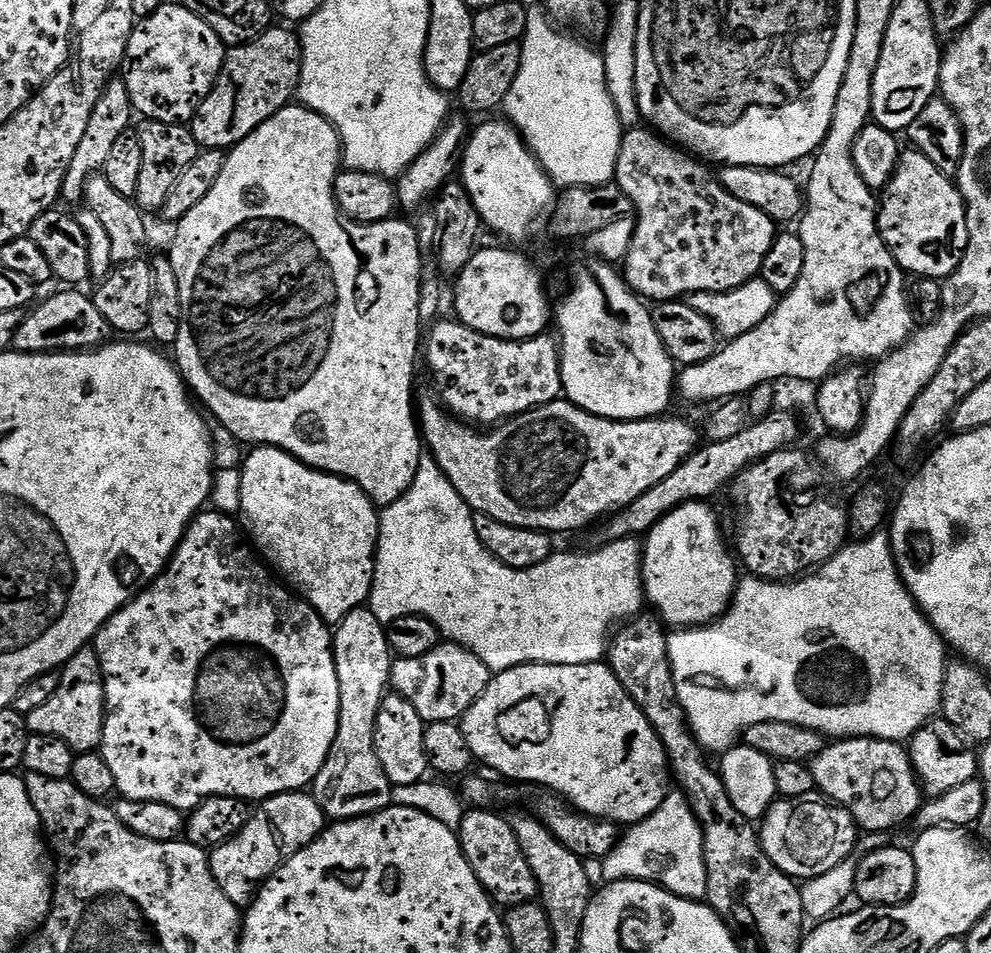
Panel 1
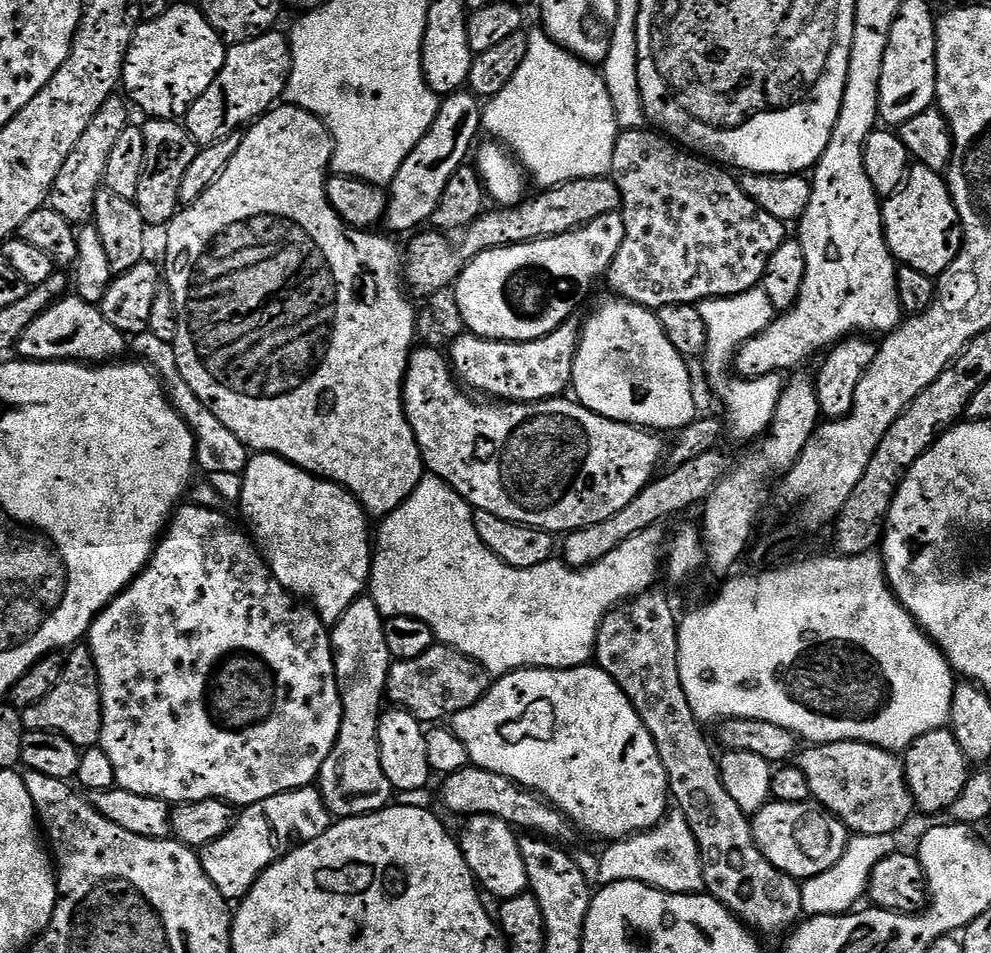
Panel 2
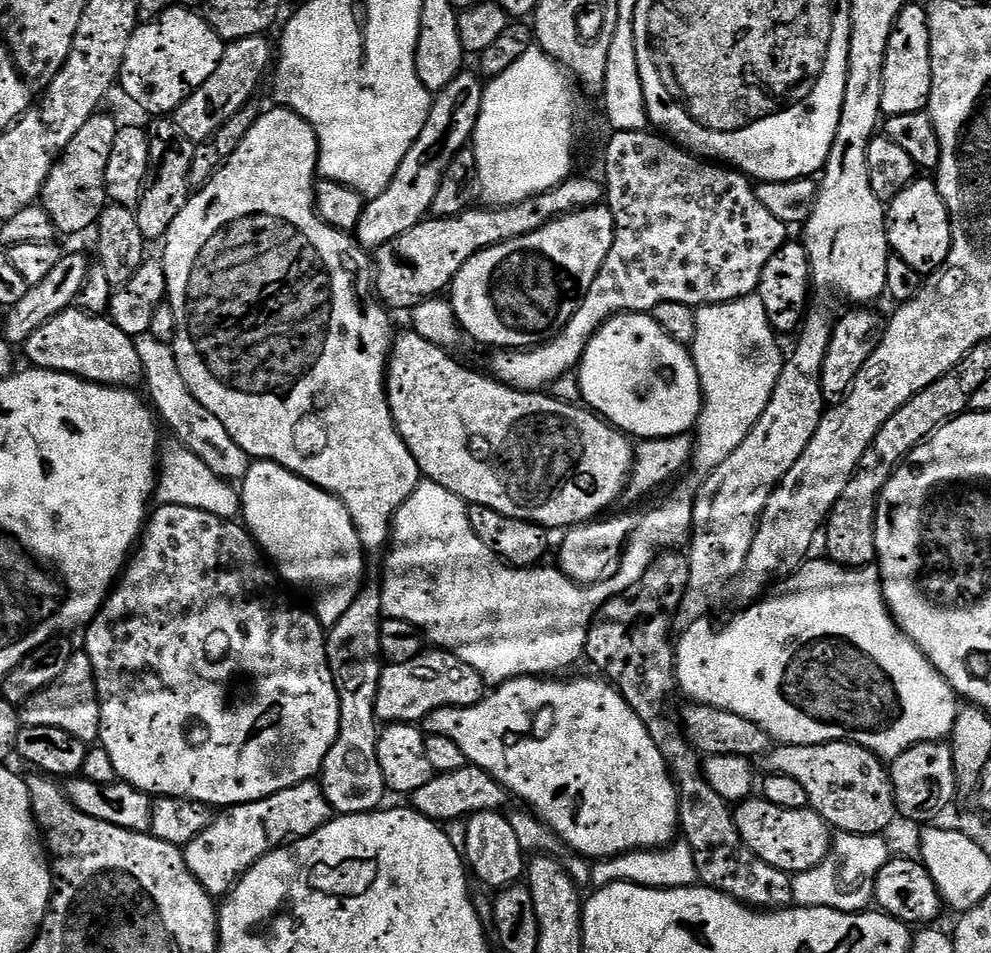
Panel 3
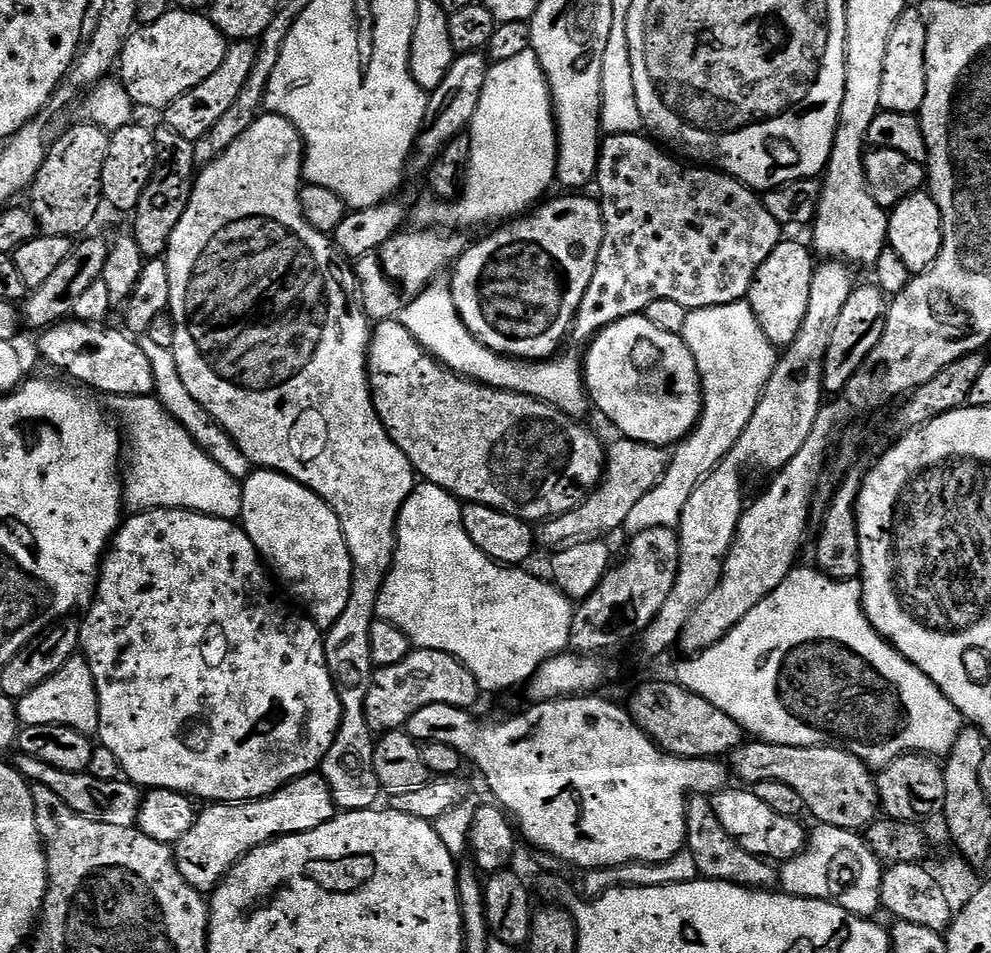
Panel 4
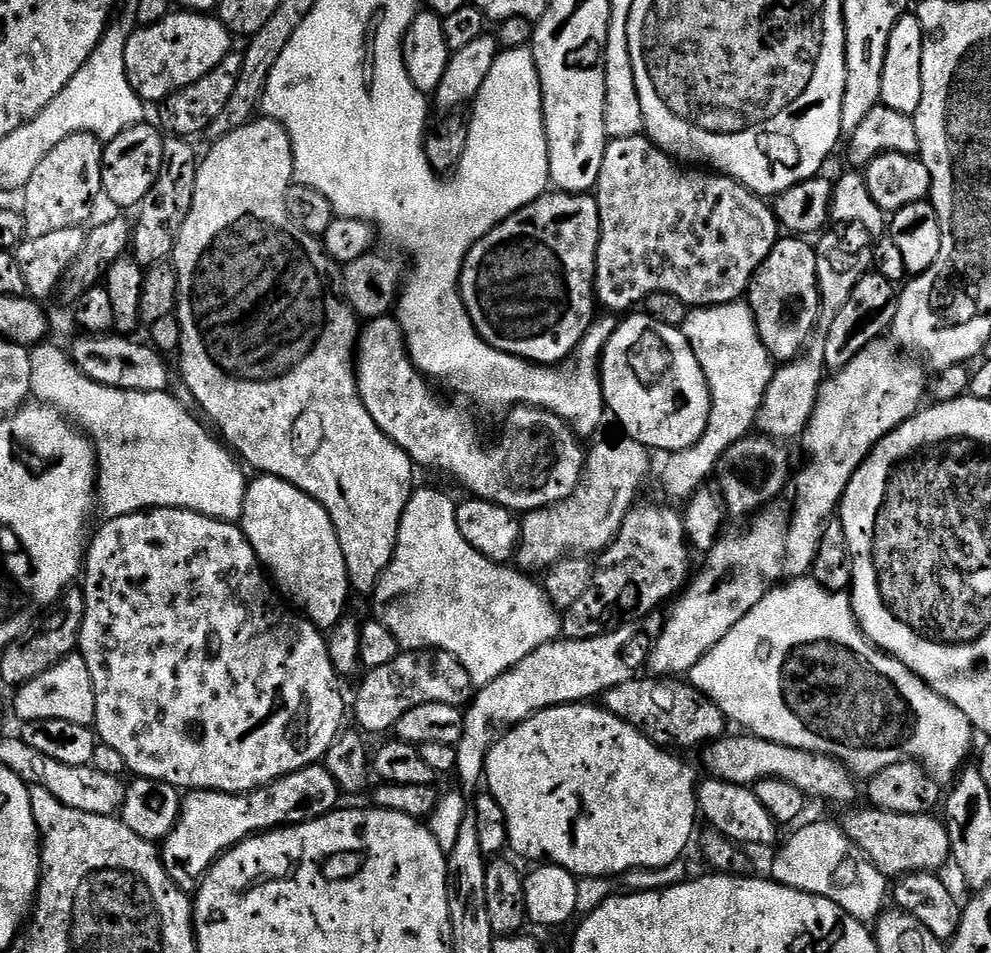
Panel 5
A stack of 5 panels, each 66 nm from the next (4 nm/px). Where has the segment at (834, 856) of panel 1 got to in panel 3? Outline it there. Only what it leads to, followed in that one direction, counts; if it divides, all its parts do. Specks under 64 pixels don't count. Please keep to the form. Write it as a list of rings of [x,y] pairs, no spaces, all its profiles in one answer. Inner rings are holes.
[[[759,798],[739,801],[734,808],[734,821],[742,842],[757,860],[789,874],[805,872],[820,864],[834,839],[829,824],[811,808],[786,810]]]

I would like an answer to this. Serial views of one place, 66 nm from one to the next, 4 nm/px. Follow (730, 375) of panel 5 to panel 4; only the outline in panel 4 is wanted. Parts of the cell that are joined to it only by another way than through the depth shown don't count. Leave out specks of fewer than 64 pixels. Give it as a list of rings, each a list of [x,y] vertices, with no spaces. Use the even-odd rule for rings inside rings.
[[[736,300],[733,304],[710,306],[709,308],[691,309],[686,318],[683,333],[684,345],[692,351],[696,363],[696,373],[700,375],[700,390],[702,393],[702,411],[696,427],[684,437],[683,441],[675,445],[671,453],[668,469],[663,478],[638,501],[638,506],[630,510],[627,527],[633,533],[644,532],[648,528],[676,528],[686,502],[690,502],[690,494],[705,480],[713,470],[726,458],[728,451],[738,442],[742,430],[754,418],[754,410],[760,401],[760,394],[764,391],[766,382],[770,382],[770,374],[774,374],[778,359],[777,345],[772,344],[762,334],[762,326],[758,326],[758,318],[754,310],[744,300]]]

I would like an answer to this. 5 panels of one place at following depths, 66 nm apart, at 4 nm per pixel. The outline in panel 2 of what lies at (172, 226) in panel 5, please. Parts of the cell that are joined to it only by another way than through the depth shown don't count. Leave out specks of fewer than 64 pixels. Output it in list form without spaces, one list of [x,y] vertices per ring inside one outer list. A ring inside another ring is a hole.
[[[148,118],[145,121],[142,127],[146,142],[146,162],[142,162],[142,178],[138,178],[138,194],[135,202],[145,225],[161,224],[164,226],[176,217],[177,212],[181,211],[182,174],[186,174],[190,162],[194,162],[198,145],[196,139],[184,129],[179,119]]]

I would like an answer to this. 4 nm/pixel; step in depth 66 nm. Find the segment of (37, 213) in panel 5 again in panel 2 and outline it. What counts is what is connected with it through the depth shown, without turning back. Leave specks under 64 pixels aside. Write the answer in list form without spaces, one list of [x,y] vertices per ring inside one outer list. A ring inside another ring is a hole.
[[[113,94],[101,106],[98,114],[94,114],[90,126],[86,126],[82,138],[78,138],[78,142],[70,150],[70,156],[62,162],[62,168],[58,170],[58,176],[52,183],[52,193],[48,196],[48,204],[62,218],[69,220],[73,226],[84,226],[92,220],[94,198],[98,198],[98,194],[102,190],[106,162],[110,159],[110,150],[114,147],[118,134],[122,134],[122,130],[129,127],[129,105],[123,99],[121,100],[119,100],[119,95]]]

